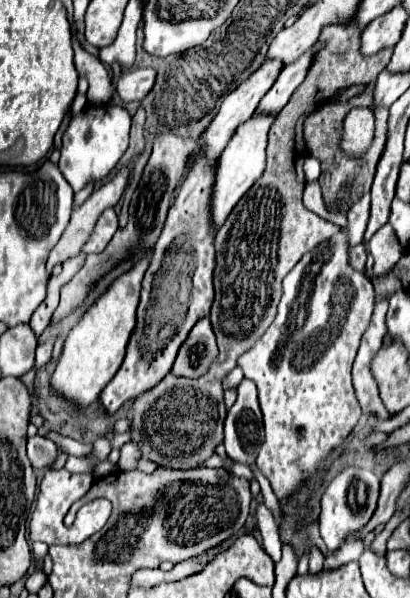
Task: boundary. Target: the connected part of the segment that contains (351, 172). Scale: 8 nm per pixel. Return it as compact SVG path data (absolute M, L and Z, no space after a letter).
M368 85L364 93L360 93L358 97L354 97L346 105L322 105L322 107L318 107L306 119L306 125L304 125L304 139L306 139L308 151L310 151L310 155L318 157L320 163L322 163L322 175L320 175L322 197L326 201L326 207L332 213L346 213L350 209L350 205L364 195L364 189L366 189L366 193L370 191L370 185L372 185L372 179L374 179L374 169L376 169L378 157L382 153L382 145L386 143L386 117L388 117L388 109L374 109L374 115L376 115L376 137L374 137L374 143L368 149L368 153L364 157L358 157L358 159L350 159L350 157L342 155L342 151L338 149L336 135L338 135L338 129L342 125L342 117L352 107L372 107L372 85Z

